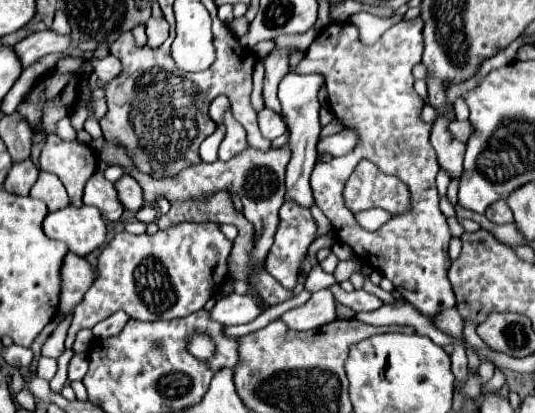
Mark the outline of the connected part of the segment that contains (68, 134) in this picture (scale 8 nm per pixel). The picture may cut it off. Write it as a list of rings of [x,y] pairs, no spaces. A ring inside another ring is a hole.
[[[64,118],[64,120],[58,124],[56,134],[58,134],[60,138],[64,138],[64,140],[74,140],[74,138],[76,138],[76,130],[74,130],[74,126],[70,124],[70,118]]]

